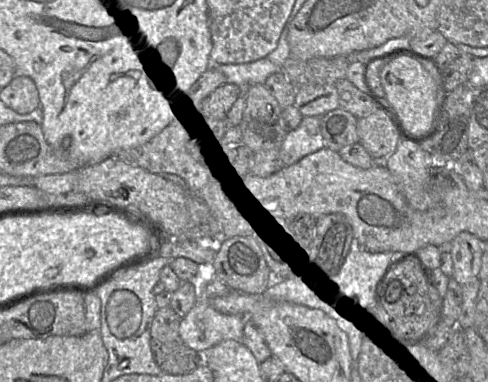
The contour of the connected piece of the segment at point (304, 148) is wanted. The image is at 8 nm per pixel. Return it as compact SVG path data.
M304 116L299 126L286 134L279 149L283 167L325 147L320 117L322 116Z

